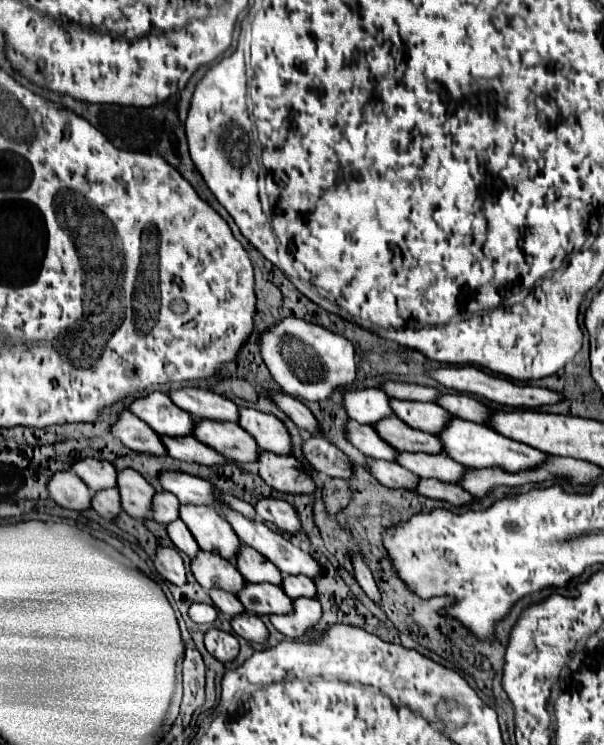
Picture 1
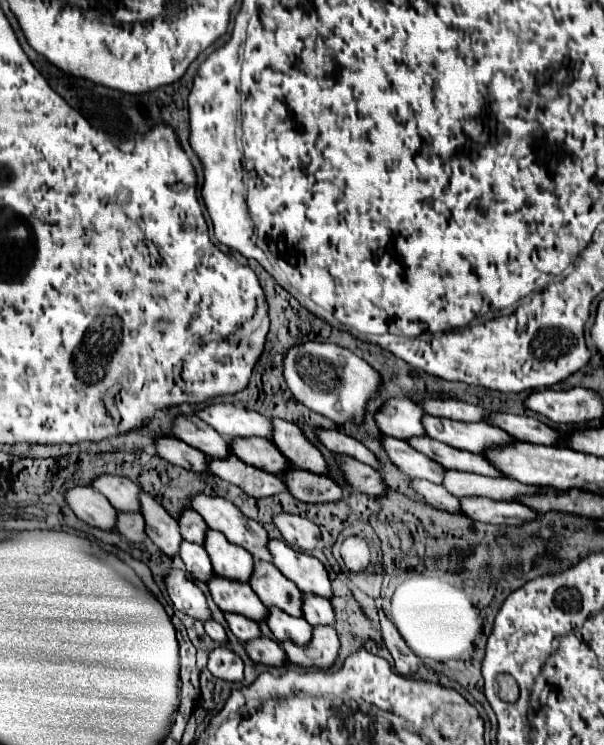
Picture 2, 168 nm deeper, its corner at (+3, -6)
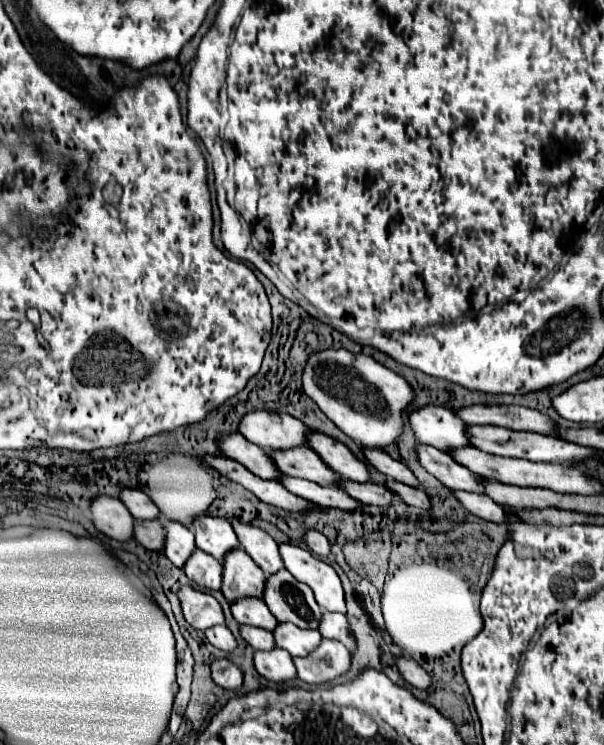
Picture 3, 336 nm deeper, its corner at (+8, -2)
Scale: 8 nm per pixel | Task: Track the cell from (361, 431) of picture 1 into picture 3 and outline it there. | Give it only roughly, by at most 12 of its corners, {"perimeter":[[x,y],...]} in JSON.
{"perimeter":[[419,444],[421,468],[451,490],[481,494],[479,476],[447,452]]}

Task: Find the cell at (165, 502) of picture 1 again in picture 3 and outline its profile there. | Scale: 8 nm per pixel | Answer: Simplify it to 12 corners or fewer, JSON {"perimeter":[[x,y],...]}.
{"perimeter":[[193,518],[195,544],[217,560],[239,548],[225,518]]}

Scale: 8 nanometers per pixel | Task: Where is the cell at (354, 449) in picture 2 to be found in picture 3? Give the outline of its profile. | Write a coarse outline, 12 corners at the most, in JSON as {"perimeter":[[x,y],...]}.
{"perimeter":[[363,448],[363,456],[381,474],[417,486],[411,470],[379,448]]}

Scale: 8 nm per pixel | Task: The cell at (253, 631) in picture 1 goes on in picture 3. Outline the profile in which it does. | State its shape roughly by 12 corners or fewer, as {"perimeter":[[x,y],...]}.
{"perimeter":[[259,650],[255,668],[271,682],[297,678],[287,650]]}

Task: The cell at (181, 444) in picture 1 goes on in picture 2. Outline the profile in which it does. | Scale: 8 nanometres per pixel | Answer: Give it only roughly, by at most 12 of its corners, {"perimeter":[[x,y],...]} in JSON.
{"perimeter":[[208,458],[210,474],[254,498],[288,492],[286,482],[242,460]]}

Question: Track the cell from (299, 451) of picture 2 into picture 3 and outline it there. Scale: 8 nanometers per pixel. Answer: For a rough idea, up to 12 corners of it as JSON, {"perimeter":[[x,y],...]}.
{"perimeter":[[309,432],[305,444],[341,478],[367,482],[367,466],[341,442]]}

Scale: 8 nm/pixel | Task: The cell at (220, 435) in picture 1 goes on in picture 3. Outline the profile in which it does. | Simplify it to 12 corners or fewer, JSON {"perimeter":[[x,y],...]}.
{"perimeter":[[307,446],[271,450],[285,476],[333,484],[339,476]]}

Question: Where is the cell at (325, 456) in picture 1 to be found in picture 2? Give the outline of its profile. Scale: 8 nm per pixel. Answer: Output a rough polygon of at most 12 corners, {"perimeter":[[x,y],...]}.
{"perimeter":[[340,458],[356,492],[388,494],[382,474],[354,458]]}

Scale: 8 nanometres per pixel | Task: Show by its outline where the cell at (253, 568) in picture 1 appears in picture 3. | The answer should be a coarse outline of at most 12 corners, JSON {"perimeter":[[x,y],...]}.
{"perimeter":[[285,568],[265,580],[263,602],[279,622],[317,628],[309,586]]}

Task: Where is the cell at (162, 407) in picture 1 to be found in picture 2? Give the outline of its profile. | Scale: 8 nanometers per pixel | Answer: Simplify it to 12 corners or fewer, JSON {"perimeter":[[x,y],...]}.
{"perimeter":[[180,416],[174,432],[210,458],[230,458],[230,442],[198,416]]}

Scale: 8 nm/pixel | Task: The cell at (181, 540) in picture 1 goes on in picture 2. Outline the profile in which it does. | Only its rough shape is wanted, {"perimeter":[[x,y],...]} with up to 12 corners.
{"perimeter":[[182,542],[186,572],[208,582],[214,576],[204,546]]}

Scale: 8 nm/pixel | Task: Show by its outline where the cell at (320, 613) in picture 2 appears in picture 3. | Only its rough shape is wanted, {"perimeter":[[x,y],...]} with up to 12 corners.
{"perimeter":[[323,612],[319,632],[323,638],[355,646],[347,618],[339,612]]}

